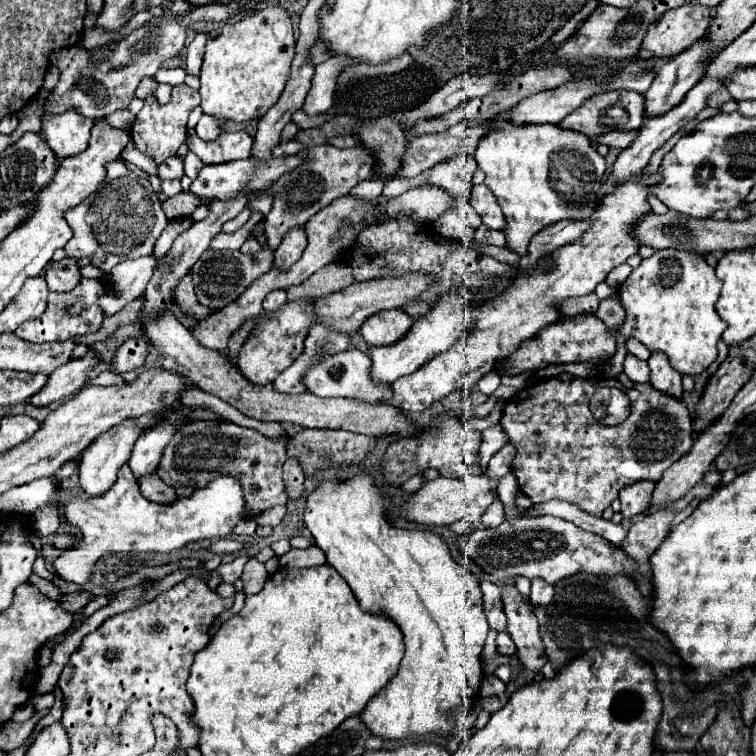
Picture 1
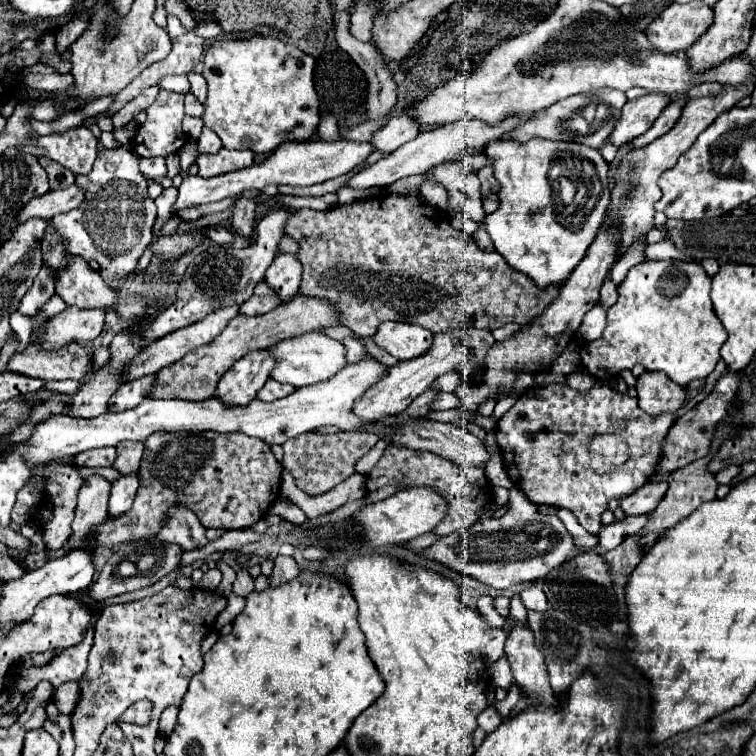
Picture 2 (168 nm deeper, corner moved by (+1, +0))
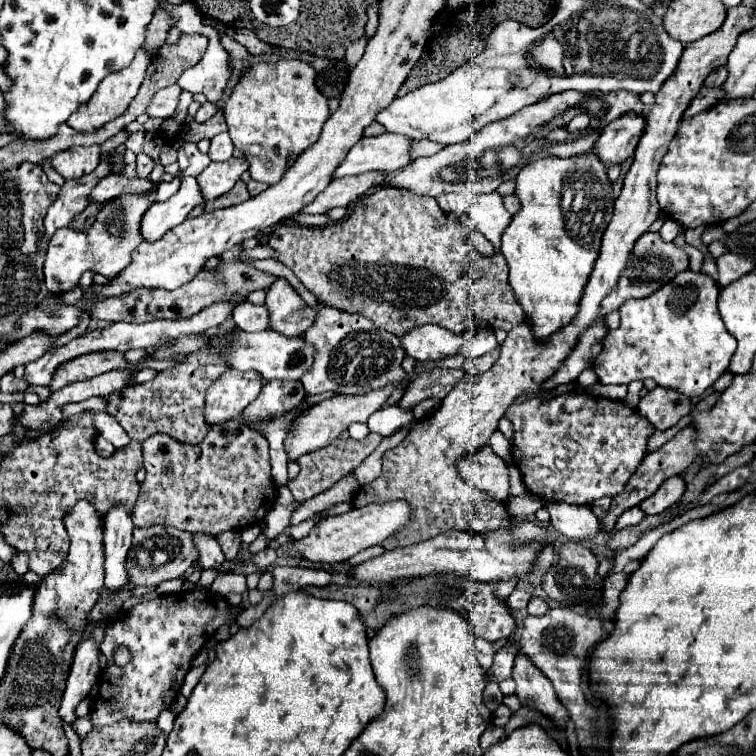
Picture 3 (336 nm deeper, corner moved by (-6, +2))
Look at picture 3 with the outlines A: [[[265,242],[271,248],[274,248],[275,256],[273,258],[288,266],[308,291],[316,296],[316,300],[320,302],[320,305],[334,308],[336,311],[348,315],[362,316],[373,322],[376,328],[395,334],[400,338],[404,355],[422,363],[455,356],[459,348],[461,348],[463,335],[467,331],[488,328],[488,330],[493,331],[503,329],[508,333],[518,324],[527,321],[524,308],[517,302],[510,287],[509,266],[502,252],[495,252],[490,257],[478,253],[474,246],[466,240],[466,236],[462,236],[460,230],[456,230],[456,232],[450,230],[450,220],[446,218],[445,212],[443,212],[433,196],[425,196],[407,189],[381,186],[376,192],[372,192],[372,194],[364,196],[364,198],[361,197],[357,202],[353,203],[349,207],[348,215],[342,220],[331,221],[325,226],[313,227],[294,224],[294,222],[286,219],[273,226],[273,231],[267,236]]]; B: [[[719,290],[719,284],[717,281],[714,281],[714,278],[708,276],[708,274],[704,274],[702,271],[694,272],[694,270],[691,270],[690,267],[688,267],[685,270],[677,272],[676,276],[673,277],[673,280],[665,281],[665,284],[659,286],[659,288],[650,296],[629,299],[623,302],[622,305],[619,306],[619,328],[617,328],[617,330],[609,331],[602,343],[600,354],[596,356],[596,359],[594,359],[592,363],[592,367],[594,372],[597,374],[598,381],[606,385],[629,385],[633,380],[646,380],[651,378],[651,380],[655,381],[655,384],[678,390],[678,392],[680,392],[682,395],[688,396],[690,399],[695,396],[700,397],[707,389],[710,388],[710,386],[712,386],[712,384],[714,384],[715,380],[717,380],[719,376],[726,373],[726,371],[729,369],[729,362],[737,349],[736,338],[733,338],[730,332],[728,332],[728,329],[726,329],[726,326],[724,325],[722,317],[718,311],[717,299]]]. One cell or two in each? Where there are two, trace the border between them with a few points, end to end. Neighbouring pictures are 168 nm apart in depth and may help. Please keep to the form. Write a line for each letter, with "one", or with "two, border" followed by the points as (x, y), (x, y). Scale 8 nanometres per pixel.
A: two, border (462, 335), (458, 335), (440, 325), (424, 323), (409, 328), (399, 337)
B: one

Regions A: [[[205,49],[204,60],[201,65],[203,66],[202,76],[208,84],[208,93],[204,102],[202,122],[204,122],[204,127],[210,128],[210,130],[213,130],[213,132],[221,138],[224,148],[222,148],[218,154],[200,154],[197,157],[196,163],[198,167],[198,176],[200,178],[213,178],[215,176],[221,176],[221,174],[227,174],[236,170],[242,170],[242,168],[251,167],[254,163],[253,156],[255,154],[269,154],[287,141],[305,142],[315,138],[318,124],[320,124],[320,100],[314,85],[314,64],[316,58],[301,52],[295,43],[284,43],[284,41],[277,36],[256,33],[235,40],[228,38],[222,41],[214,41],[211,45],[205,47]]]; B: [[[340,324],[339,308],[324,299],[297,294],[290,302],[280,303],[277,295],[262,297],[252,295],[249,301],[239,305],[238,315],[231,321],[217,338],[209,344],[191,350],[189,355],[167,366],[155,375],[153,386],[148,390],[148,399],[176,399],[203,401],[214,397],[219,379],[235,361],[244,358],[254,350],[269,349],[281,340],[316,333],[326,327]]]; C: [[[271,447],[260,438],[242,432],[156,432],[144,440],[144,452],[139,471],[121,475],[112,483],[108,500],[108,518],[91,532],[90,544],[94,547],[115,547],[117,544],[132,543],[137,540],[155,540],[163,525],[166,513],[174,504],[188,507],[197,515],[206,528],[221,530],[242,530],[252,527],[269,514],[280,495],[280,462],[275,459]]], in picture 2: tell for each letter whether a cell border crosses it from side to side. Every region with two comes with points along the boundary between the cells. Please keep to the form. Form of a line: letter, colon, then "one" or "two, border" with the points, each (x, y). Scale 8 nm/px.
A: two, border (224, 148), (249, 149), (254, 154)
B: two, border (280, 304), (258, 315), (238, 315)
C: two, border (137, 472), (140, 482), (130, 508), (116, 517), (108, 517)

